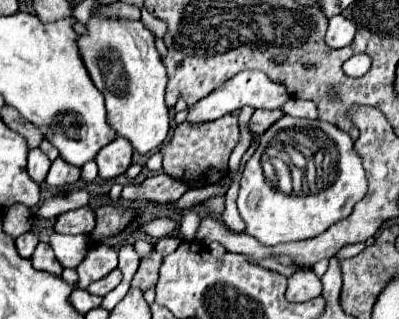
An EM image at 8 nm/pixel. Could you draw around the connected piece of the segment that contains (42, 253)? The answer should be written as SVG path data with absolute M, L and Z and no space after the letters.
M38 244L30 260L32 260L32 266L34 266L36 270L44 270L44 272L54 274L54 276L60 276L62 270L64 270L62 264L56 260L50 244Z

